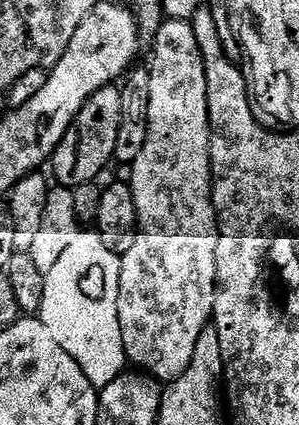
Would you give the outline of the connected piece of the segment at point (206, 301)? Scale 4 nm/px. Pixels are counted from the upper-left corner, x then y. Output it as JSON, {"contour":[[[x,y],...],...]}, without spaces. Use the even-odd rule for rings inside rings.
{"contour":[[[164,20],[149,53],[151,78],[145,147],[141,147],[141,155],[137,155],[129,169],[139,230],[133,247],[121,257],[117,315],[121,319],[121,343],[128,362],[156,381],[170,383],[189,367],[197,338],[209,327],[215,311],[219,227],[215,223],[215,204],[211,201],[211,128],[205,67],[190,20]]]}

